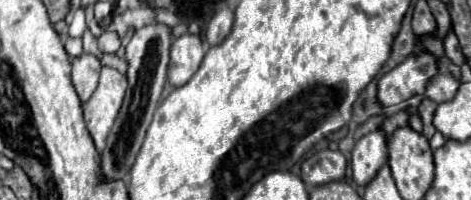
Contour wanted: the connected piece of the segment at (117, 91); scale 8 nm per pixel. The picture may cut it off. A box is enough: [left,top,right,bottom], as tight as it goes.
[83,68,127,152]

